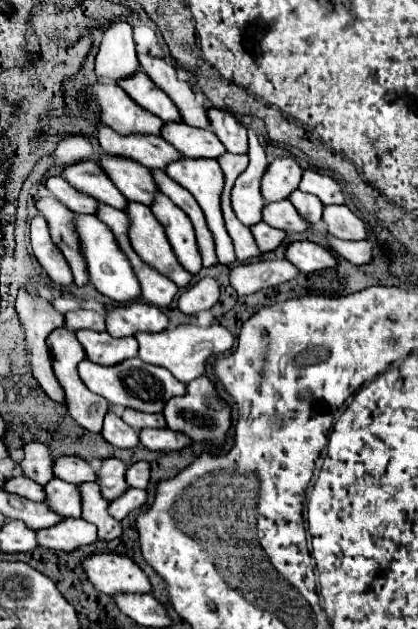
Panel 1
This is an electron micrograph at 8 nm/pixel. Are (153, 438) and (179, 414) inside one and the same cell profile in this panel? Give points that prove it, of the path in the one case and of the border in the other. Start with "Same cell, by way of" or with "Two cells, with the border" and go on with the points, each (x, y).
Two cells, with the border (167, 426), (171, 427), (174, 431), (183, 431), (192, 440), (192, 443)

